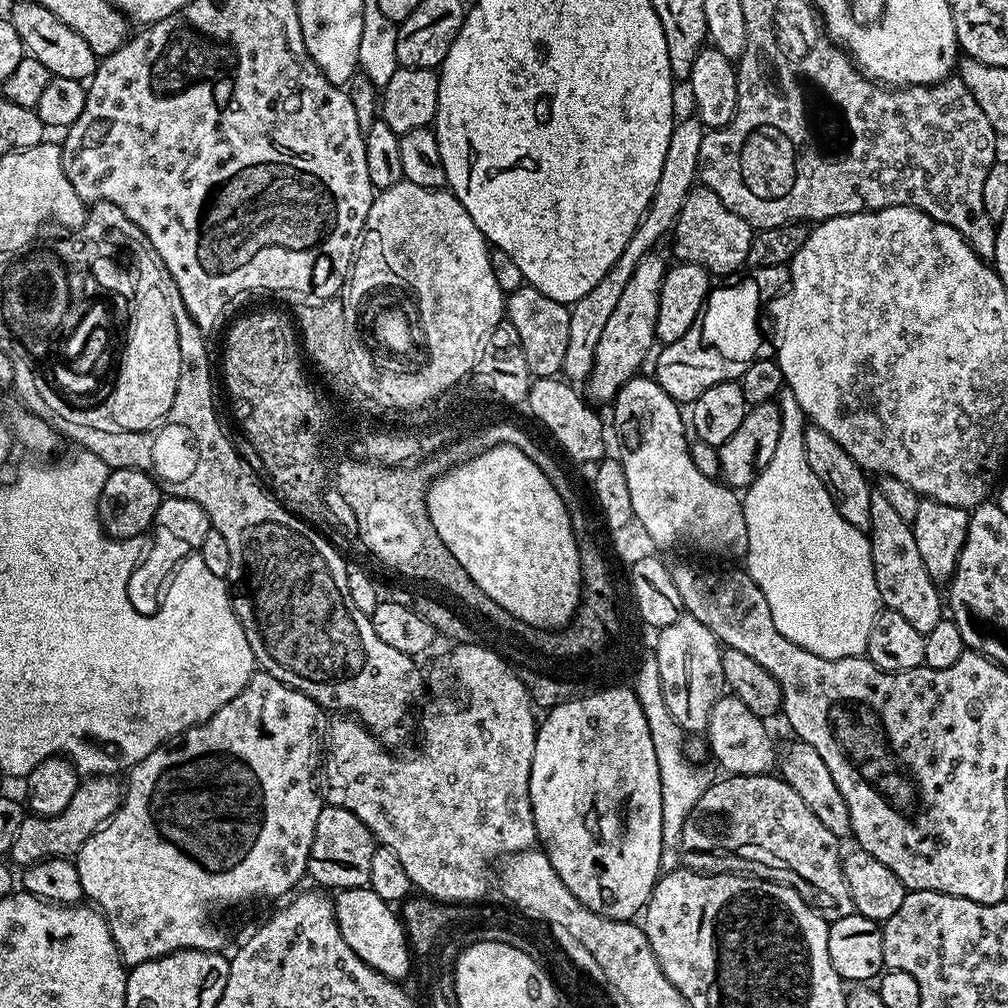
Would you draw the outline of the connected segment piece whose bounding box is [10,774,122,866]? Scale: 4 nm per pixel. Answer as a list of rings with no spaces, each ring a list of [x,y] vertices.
[[[112,774],[89,775],[81,779],[78,790],[74,790],[74,798],[70,798],[70,806],[66,806],[62,814],[47,818],[35,814],[25,815],[22,827],[18,830],[18,838],[14,841],[10,853],[11,863],[27,866],[49,856],[75,857],[80,851],[82,842],[86,842],[90,834],[97,832],[120,807],[122,784],[116,779],[117,777]]]

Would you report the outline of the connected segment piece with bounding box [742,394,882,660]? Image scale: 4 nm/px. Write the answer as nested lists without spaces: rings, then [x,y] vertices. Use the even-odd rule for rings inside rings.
[[[791,394],[781,395],[778,403],[780,421],[782,422],[782,434],[778,436],[778,450],[774,450],[774,458],[770,458],[770,466],[766,466],[766,470],[762,470],[762,474],[758,474],[756,481],[747,488],[742,496],[746,530],[748,531],[746,571],[753,582],[760,587],[762,594],[766,594],[766,602],[770,602],[770,614],[774,614],[774,626],[778,626],[780,633],[786,638],[790,638],[790,642],[810,650],[810,654],[818,654],[827,660],[841,660],[847,656],[860,658],[867,653],[870,626],[874,626],[876,613],[882,608],[876,585],[876,567],[872,565],[872,541],[866,535],[865,529],[850,526],[850,522],[846,522],[846,518],[842,518],[842,514],[838,514],[826,486],[822,486],[822,482],[818,482],[818,474],[814,474],[814,470],[810,470],[810,462],[806,462],[806,442],[804,441],[806,417],[802,406],[798,406],[798,402]]]

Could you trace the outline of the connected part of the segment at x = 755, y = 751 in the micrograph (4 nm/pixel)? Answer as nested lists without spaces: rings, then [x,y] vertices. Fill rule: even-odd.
[[[721,695],[710,716],[706,739],[712,756],[725,769],[725,773],[734,776],[767,776],[777,767],[778,748],[772,745],[768,737],[768,728],[761,717],[746,706],[737,696]]]

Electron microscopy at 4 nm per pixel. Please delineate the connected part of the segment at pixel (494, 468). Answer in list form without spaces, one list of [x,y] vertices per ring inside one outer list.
[[[498,444],[478,454],[473,460],[466,461],[465,464],[449,467],[428,486],[427,505],[430,522],[434,526],[434,530],[438,530],[438,538],[442,538],[442,542],[446,542],[446,550],[450,550],[450,554],[454,554],[454,558],[458,558],[458,562],[462,562],[462,570],[466,570],[466,574],[470,574],[470,578],[474,578],[474,582],[478,582],[480,589],[491,600],[498,602],[498,606],[502,606],[502,610],[514,614],[514,618],[526,622],[531,628],[560,630],[565,627],[563,624],[571,622],[572,615],[575,614],[576,607],[580,604],[580,596],[582,600],[580,551],[576,545],[576,531],[572,528],[568,507],[564,505],[564,500],[558,494],[558,490],[554,490],[554,486],[548,481],[546,474],[542,474],[542,470],[538,470],[538,466],[534,466],[534,462],[530,462],[530,459],[522,454],[522,450],[509,444]]]

